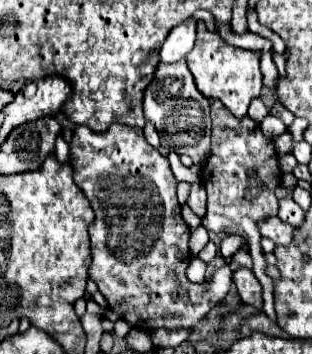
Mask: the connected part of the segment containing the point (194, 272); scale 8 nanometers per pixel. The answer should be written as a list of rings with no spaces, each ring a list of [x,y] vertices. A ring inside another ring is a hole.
[[[192,256],[192,260],[190,260],[190,266],[188,266],[188,280],[194,280],[194,282],[204,282],[206,278],[206,268],[208,268],[208,264],[200,258],[200,256]]]

